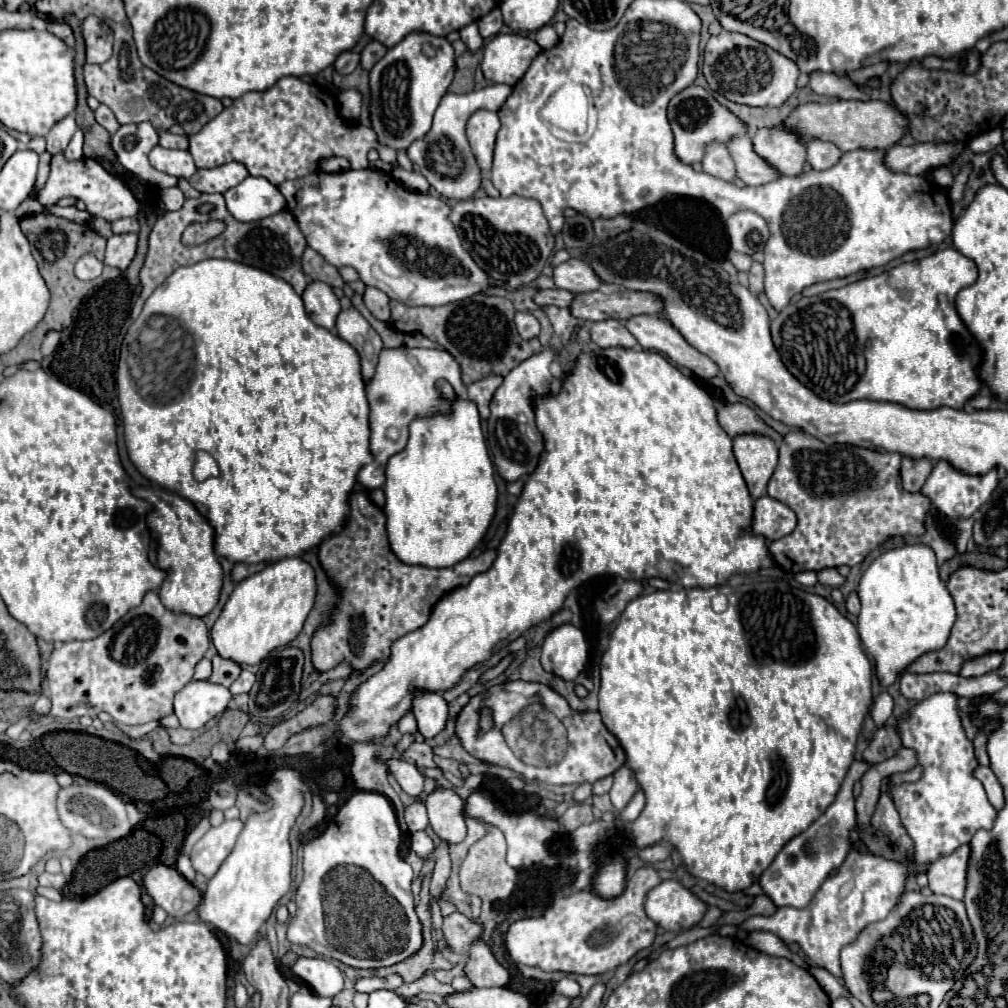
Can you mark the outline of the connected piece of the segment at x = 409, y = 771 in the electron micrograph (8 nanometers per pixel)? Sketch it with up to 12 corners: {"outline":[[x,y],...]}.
{"outline":[[395,758],[383,760],[399,786],[419,796],[423,776],[415,764]]}

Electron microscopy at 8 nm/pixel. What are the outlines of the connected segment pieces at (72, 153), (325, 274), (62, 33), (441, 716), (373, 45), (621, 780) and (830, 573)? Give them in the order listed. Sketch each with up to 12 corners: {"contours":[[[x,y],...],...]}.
{"contours":[[[77,130],[65,150],[69,160],[83,158],[83,130]],[[305,248],[301,264],[311,280],[343,286],[337,268],[313,248]],[[49,22],[47,30],[65,44],[75,44],[73,30],[65,22]],[[417,692],[413,714],[419,732],[435,738],[449,708],[439,692]],[[369,42],[361,52],[361,66],[371,70],[385,56],[387,48]],[[623,766],[613,774],[609,796],[623,810],[637,790],[633,770]],[[835,568],[817,574],[823,586],[841,586],[845,578]]]}

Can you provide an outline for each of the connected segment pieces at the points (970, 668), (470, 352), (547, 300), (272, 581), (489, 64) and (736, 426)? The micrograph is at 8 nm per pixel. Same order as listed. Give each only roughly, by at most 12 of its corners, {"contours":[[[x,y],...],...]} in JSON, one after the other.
{"contours":[[[1001,652],[965,662],[961,676],[981,676],[1003,662]],[[507,298],[439,308],[391,300],[389,326],[459,362],[465,384],[507,376],[535,352]],[[559,288],[539,290],[533,302],[539,306],[567,308],[573,294]],[[283,558],[241,580],[211,640],[259,664],[303,628],[315,570]],[[497,34],[481,70],[515,86],[539,52],[529,36]],[[721,404],[717,420],[733,438],[737,434],[781,436],[747,404]]]}

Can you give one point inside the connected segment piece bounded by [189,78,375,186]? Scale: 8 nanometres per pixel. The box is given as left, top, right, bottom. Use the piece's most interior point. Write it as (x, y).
(282, 133)

